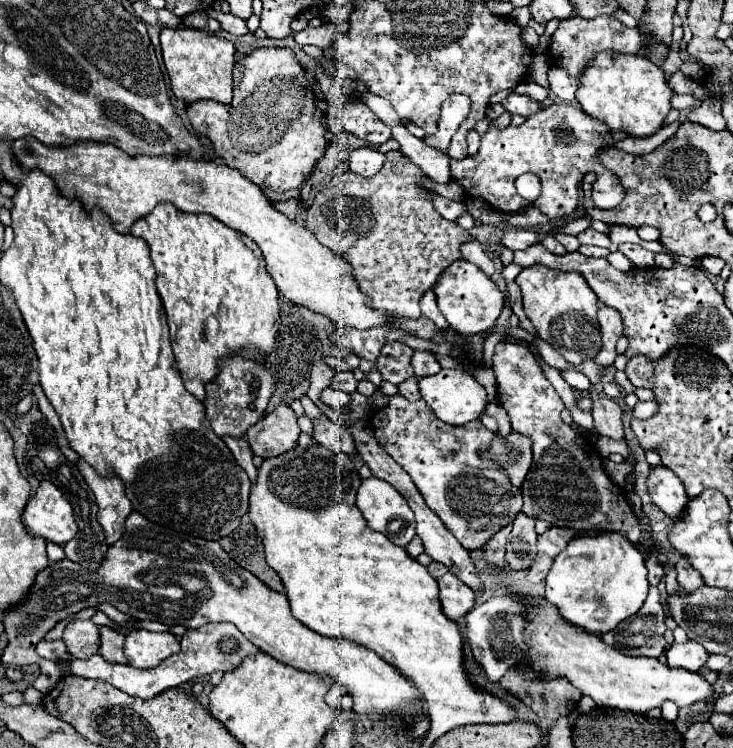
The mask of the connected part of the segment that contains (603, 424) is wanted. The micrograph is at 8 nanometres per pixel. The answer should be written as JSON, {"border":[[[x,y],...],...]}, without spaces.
{"border":[[[594,386],[588,388],[588,394],[592,398],[592,416],[594,416],[596,432],[600,436],[622,440],[624,438],[622,408],[614,400],[604,398],[604,394],[598,392]]]}

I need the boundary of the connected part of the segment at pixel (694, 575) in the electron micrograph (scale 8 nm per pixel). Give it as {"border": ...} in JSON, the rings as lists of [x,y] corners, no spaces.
{"border":[[[682,556],[682,558],[676,562],[676,570],[678,570],[678,584],[680,584],[684,590],[696,590],[696,588],[700,588],[700,584],[704,584],[704,582],[700,580],[700,574],[690,566],[688,558]]]}

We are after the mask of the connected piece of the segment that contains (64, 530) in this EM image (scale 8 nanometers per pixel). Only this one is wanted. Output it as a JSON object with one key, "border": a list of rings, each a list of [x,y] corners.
{"border":[[[42,482],[38,486],[36,494],[26,504],[22,522],[30,534],[60,546],[72,540],[78,532],[70,502],[52,482]]]}

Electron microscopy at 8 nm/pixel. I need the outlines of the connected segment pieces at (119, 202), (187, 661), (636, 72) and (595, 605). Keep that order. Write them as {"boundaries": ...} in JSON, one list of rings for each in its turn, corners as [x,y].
{"boundaries":[[[[32,136],[14,140],[10,150],[22,170],[42,170],[56,182],[56,188],[62,192],[62,196],[82,202],[86,210],[102,210],[112,220],[114,230],[120,234],[128,234],[128,228],[138,218],[150,214],[162,200],[176,204],[182,212],[204,212],[218,218],[226,226],[258,244],[266,260],[266,270],[274,278],[280,294],[298,306],[330,318],[332,324],[340,328],[368,330],[382,324],[394,324],[424,340],[434,340],[438,332],[442,332],[434,326],[432,320],[424,316],[412,320],[374,310],[370,306],[370,298],[360,292],[352,274],[352,266],[346,262],[346,258],[322,246],[308,228],[278,212],[256,184],[248,182],[248,178],[230,166],[216,164],[212,160],[196,162],[186,156],[126,156],[116,146],[98,142],[80,142],[68,148],[52,148],[44,146]]],[[[204,624],[200,628],[190,628],[186,630],[186,634],[182,636],[180,640],[180,654],[164,660],[158,668],[152,668],[152,670],[136,670],[128,664],[110,664],[106,662],[100,654],[94,654],[92,658],[88,660],[78,660],[78,658],[72,658],[70,662],[64,662],[64,664],[58,664],[60,668],[68,666],[70,672],[74,676],[80,676],[80,678],[94,678],[94,680],[104,680],[112,686],[116,686],[118,690],[126,692],[128,696],[136,696],[136,698],[142,698],[142,700],[150,700],[154,698],[156,694],[164,692],[164,690],[170,690],[170,688],[176,688],[184,682],[190,682],[198,676],[206,676],[206,674],[212,674],[212,672],[226,672],[226,670],[232,670],[236,668],[246,656],[250,654],[256,654],[258,648],[246,640],[246,636],[234,626],[234,624]]],[[[596,54],[596,58],[588,62],[588,70],[584,70],[584,76],[580,76],[576,92],[576,100],[588,116],[604,122],[612,130],[624,130],[634,138],[646,138],[660,130],[666,114],[670,112],[670,98],[672,88],[668,86],[662,68],[642,54]]],[[[622,534],[574,538],[554,560],[546,576],[546,600],[554,604],[570,624],[602,636],[634,616],[648,596],[648,580],[642,552]]]]}

